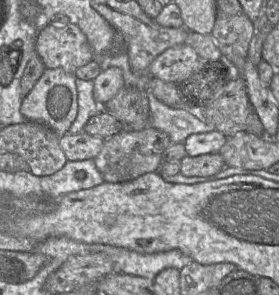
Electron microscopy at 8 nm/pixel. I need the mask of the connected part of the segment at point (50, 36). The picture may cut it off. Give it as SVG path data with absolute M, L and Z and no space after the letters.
M71 22L64 27L46 25L36 38L35 50L45 68L62 68L69 74L93 60L87 37Z

